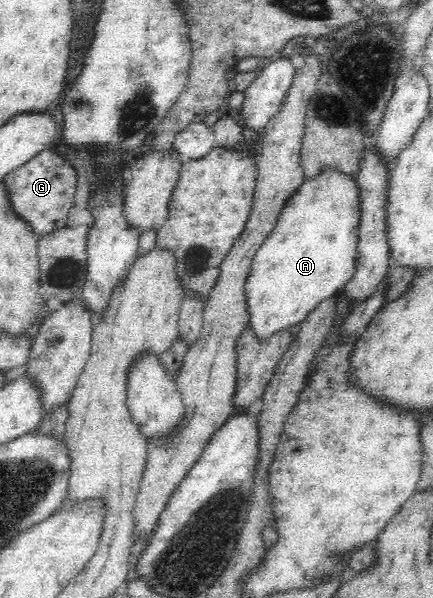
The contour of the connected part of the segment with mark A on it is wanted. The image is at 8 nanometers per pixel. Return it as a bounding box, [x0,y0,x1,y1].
[246,167,361,339]

